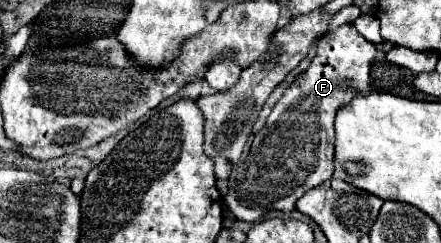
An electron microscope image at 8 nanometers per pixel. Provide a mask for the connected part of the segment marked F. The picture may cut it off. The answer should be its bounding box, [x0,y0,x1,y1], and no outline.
[226,23,376,223]

